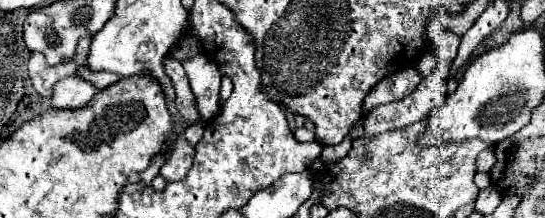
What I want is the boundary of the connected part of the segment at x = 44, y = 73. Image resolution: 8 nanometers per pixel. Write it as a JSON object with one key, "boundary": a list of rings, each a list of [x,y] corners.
{"boundary":[[[33,52],[29,62],[27,62],[27,70],[29,70],[29,78],[33,82],[33,88],[43,96],[49,98],[51,96],[51,88],[57,80],[75,74],[75,64],[67,62],[67,64],[59,64],[59,66],[49,66],[45,64],[45,56],[39,52]]]}

